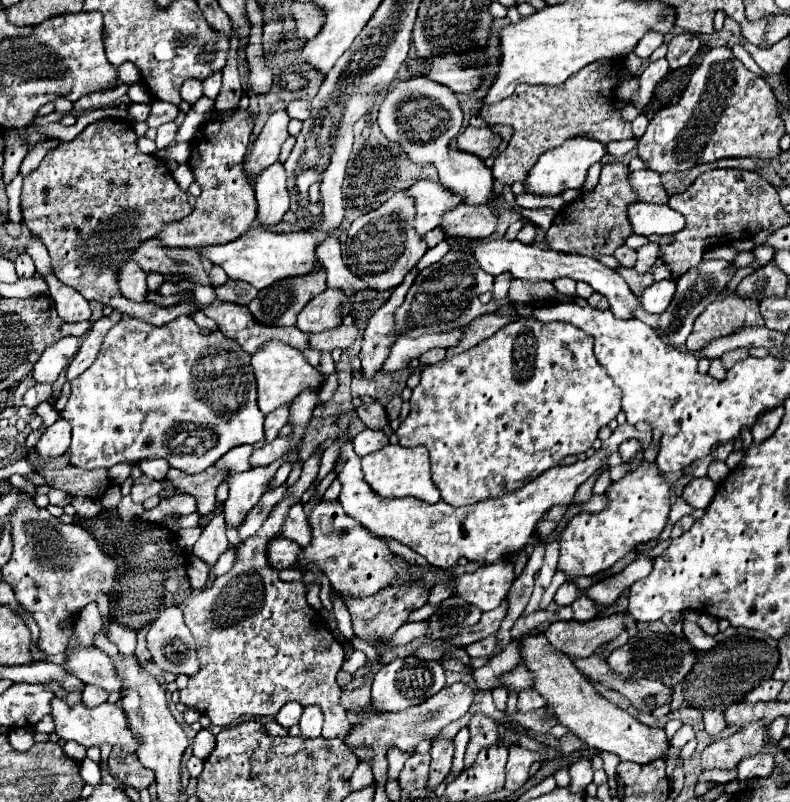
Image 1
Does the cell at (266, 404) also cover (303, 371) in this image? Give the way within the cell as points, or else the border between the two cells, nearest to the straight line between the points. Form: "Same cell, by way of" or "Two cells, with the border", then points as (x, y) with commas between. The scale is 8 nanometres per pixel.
Same cell, by way of (287, 391)

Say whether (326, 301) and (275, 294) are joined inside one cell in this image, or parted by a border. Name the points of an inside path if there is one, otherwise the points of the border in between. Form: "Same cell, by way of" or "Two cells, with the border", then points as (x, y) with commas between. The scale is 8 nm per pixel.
Two cells, with the border (296, 325), (298, 315), (303, 311), (303, 308), (312, 299), (315, 299), (315, 296), (324, 292), (327, 288)

